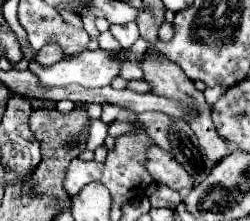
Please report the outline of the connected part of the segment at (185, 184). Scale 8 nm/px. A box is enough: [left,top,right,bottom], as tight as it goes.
[148,146,192,190]

